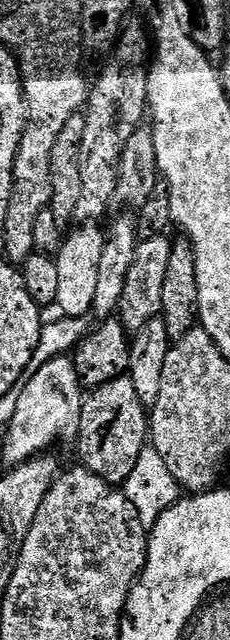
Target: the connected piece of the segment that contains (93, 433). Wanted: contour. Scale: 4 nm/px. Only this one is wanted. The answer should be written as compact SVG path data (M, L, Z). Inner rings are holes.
M121 376L99 383L92 395L83 399L80 407L80 458L83 469L102 476L111 486L123 487L134 472L138 456L143 452L150 434L150 418L134 388L131 377Z

